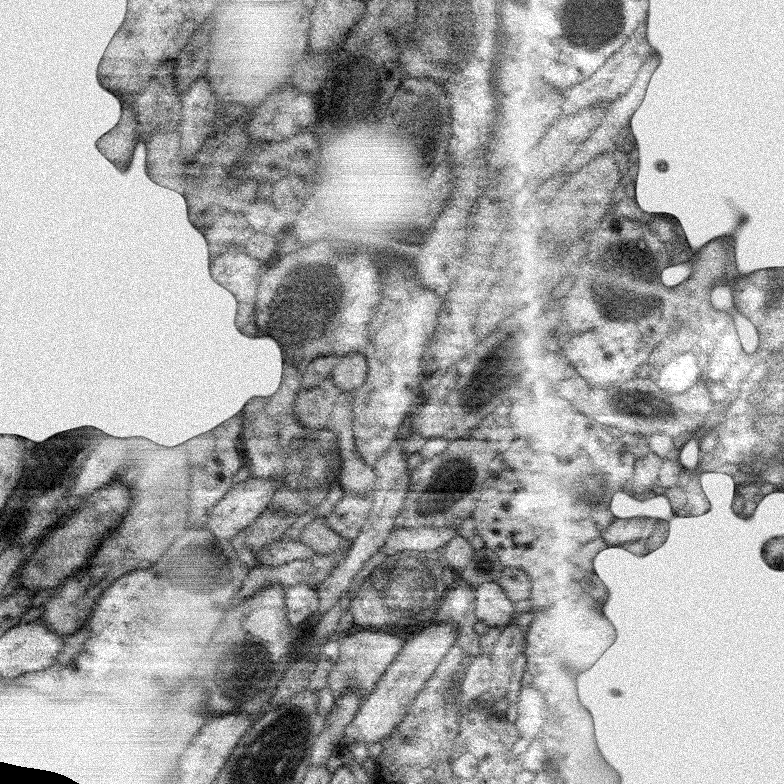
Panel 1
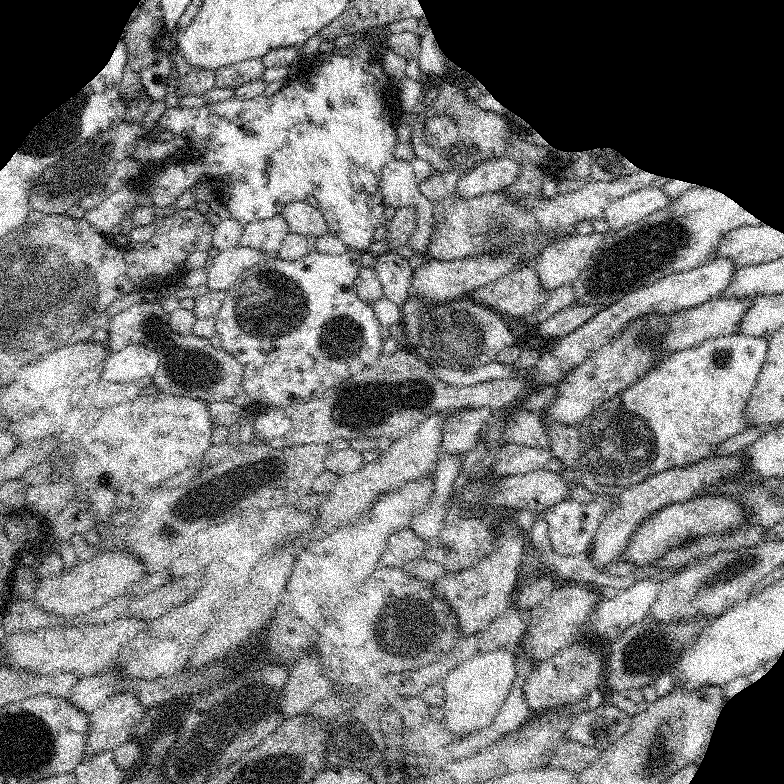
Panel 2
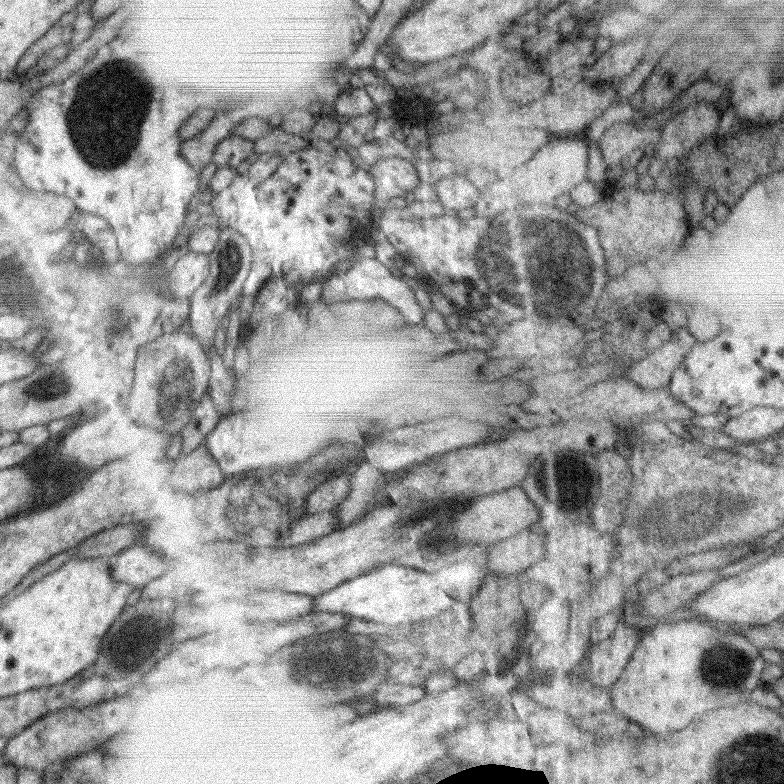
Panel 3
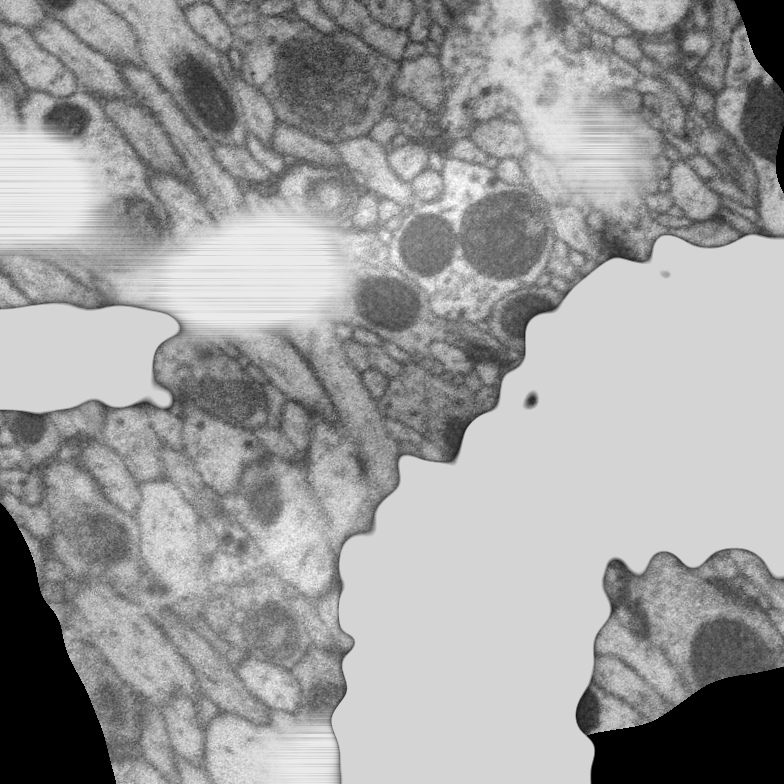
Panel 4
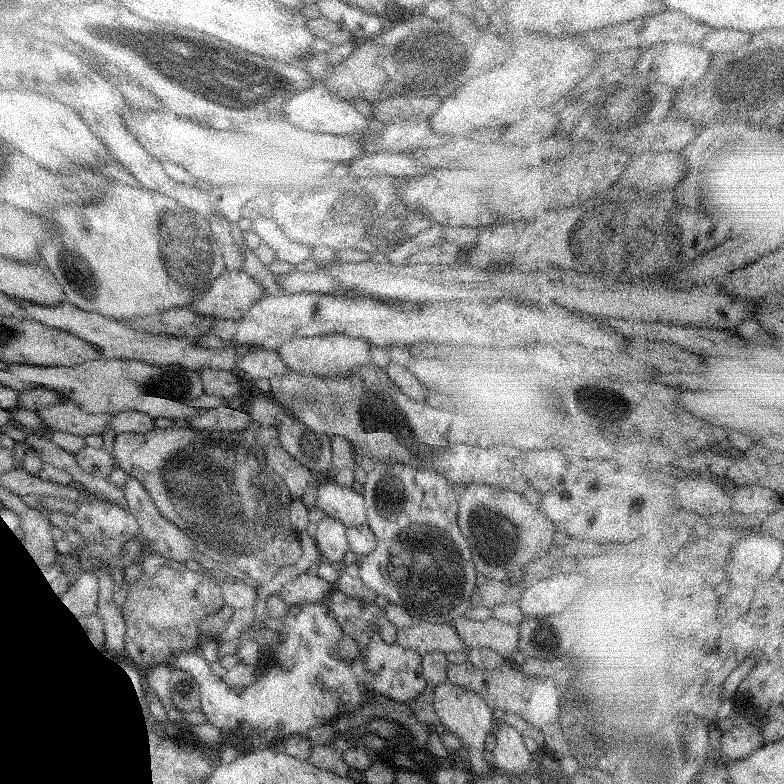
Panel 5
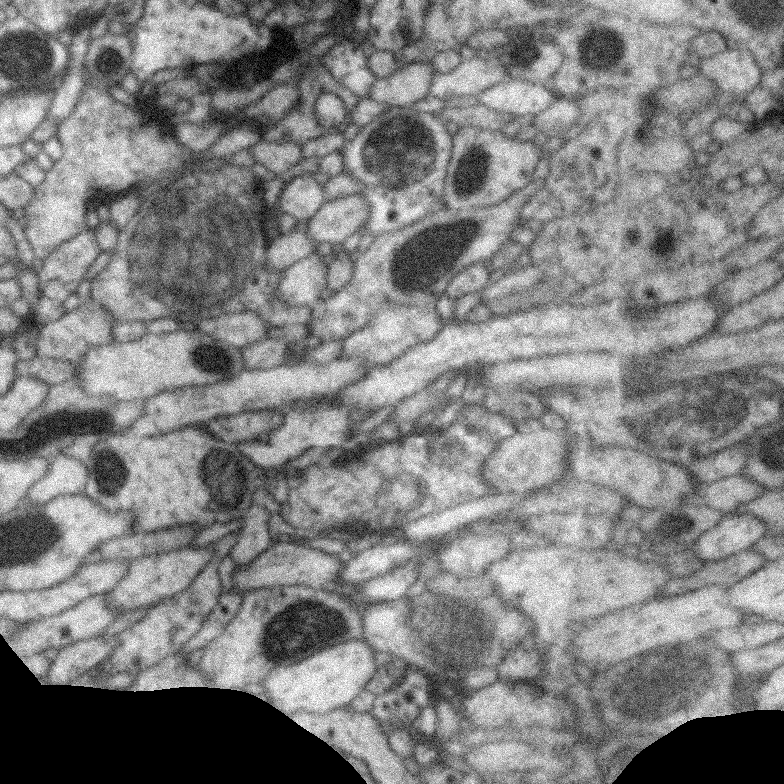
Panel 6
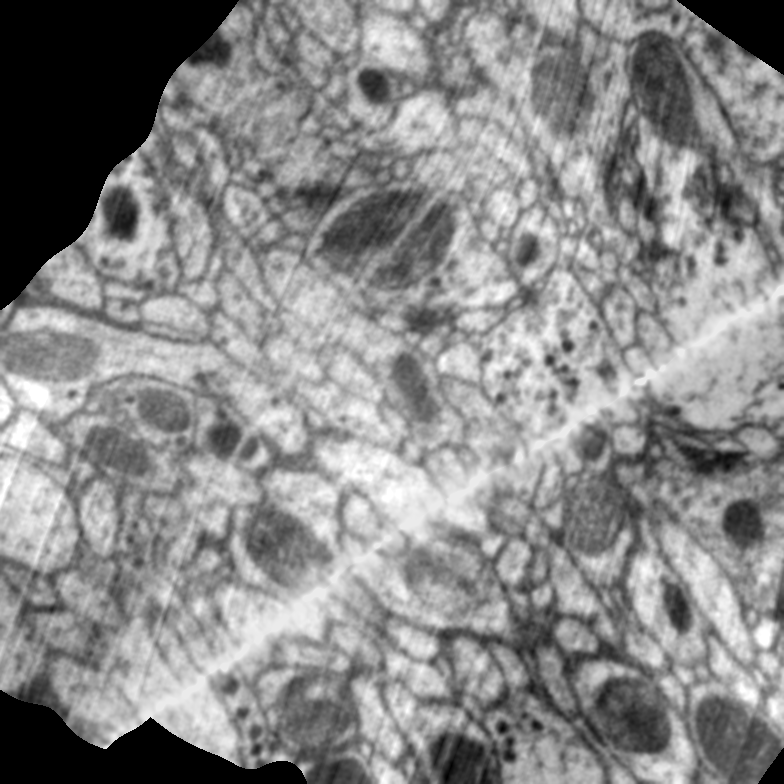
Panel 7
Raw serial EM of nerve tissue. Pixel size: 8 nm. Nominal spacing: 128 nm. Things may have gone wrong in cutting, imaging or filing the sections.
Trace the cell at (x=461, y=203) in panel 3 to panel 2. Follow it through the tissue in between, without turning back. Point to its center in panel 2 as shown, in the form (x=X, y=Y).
(x=137, y=361)

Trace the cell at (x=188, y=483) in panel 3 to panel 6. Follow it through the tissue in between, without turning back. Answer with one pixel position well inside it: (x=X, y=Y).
(x=390, y=332)

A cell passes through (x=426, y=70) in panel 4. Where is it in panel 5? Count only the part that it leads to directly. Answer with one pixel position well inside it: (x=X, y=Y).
(x=308, y=588)

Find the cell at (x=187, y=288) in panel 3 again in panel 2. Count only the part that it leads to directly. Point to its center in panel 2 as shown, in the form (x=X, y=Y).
(x=396, y=273)

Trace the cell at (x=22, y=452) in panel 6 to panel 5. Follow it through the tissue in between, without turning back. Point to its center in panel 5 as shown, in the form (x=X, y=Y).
(x=18, y=342)

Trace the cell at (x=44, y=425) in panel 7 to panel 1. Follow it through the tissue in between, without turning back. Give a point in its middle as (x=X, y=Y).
(x=336, y=11)

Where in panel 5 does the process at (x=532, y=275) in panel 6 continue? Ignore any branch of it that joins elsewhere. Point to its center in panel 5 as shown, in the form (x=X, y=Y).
(x=435, y=374)

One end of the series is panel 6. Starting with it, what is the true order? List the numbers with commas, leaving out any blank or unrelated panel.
6, 5, 4, 2, 1, 7, 3

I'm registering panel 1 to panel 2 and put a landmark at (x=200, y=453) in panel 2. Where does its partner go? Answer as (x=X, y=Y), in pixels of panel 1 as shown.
(x=561, y=331)

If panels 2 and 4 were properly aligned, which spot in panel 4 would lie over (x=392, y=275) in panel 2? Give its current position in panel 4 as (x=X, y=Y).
(x=403, y=161)

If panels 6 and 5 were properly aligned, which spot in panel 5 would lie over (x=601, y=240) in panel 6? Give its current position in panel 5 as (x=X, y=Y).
(x=553, y=414)

